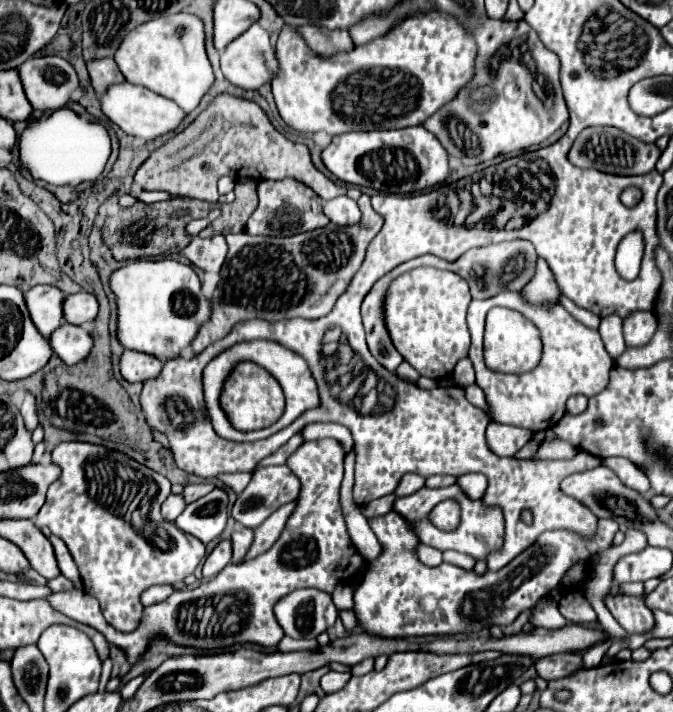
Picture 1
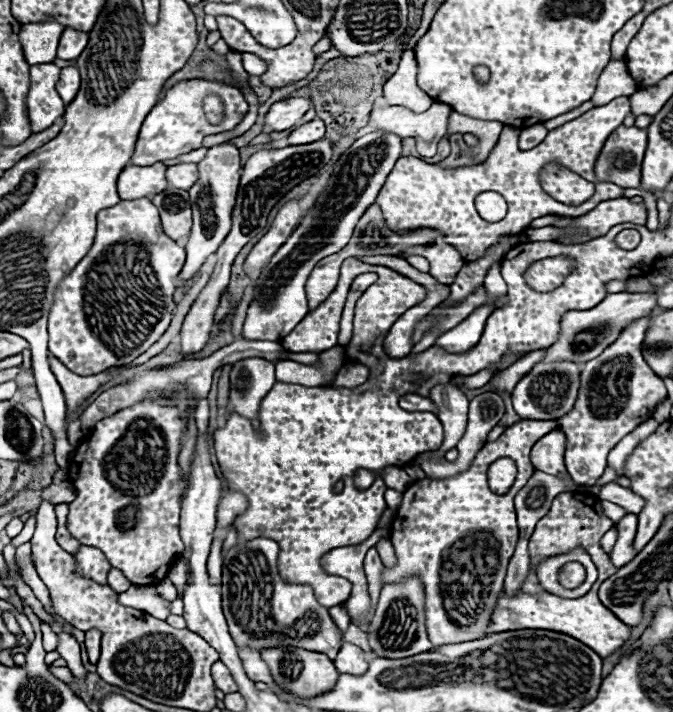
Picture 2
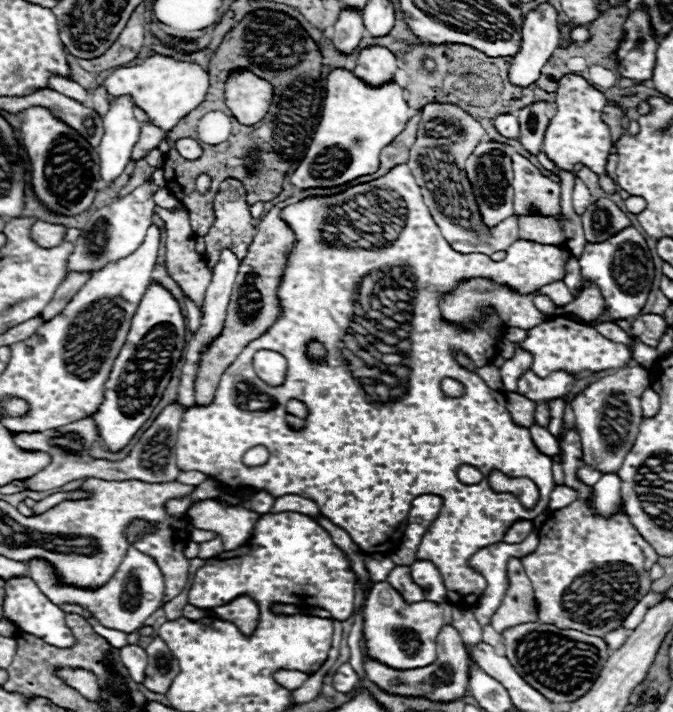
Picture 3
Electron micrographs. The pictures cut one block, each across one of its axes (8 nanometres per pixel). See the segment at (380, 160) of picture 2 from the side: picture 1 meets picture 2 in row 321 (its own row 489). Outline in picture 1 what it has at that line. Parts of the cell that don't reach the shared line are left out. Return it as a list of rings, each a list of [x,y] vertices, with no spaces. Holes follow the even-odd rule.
[[[270,466],[270,468],[256,470],[250,484],[246,486],[246,490],[238,496],[238,500],[232,508],[232,518],[248,528],[258,528],[258,524],[262,524],[280,506],[294,502],[300,494],[300,488],[302,488],[300,480],[296,478],[296,474],[288,466]]]

